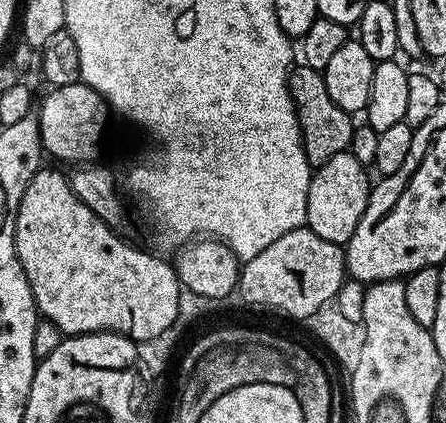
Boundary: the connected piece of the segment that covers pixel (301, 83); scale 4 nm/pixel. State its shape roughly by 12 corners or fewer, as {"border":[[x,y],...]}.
{"border":[[294,64],[289,90],[310,166],[346,152],[355,121],[324,72]]}

